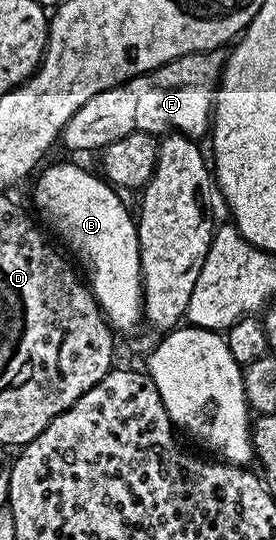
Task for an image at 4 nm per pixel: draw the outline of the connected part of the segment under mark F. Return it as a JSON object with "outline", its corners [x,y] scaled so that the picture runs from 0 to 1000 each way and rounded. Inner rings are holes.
{"outline":[[[757,94],[750,98],[692,98],[670,106],[630,109],[598,120],[478,143],[435,157],[399,161],[341,183],[304,191],[254,217],[254,228],[239,228],[225,248],[225,269],[246,276],[279,276],[290,283],[326,280],[370,280],[399,265],[435,256],[453,256],[475,246],[547,246],[554,250],[594,250],[612,243],[667,246],[699,259],[721,259],[725,252],[757,244],[768,228],[768,206],[783,191],[783,167],[797,154],[797,139],[812,124],[819,106],[808,96]]]}

